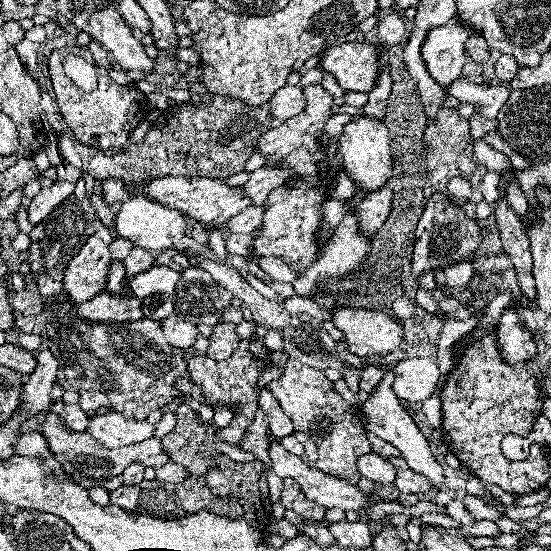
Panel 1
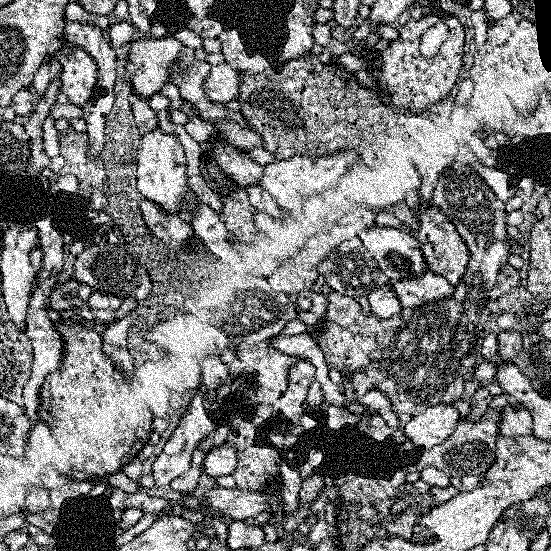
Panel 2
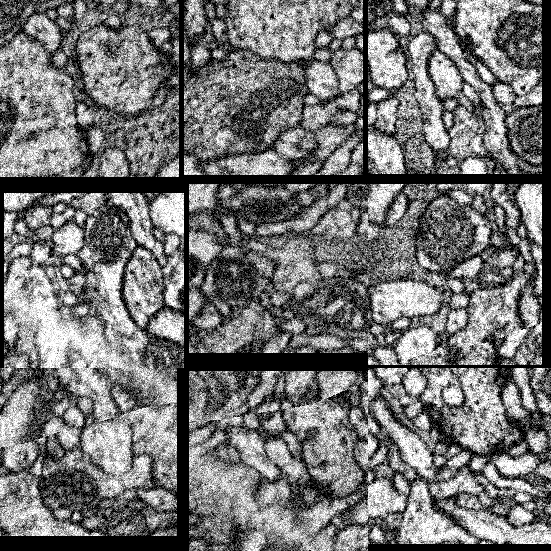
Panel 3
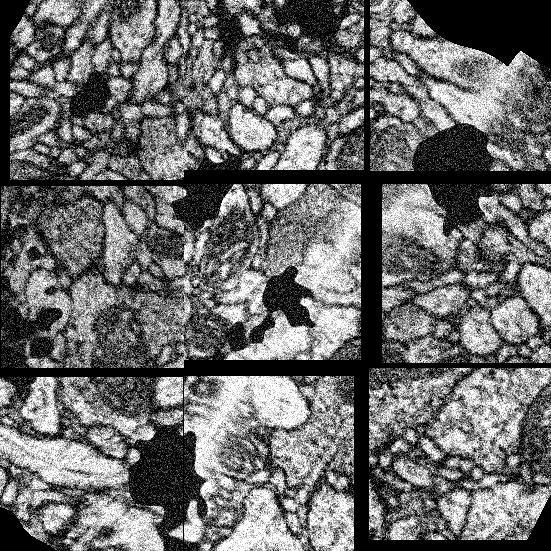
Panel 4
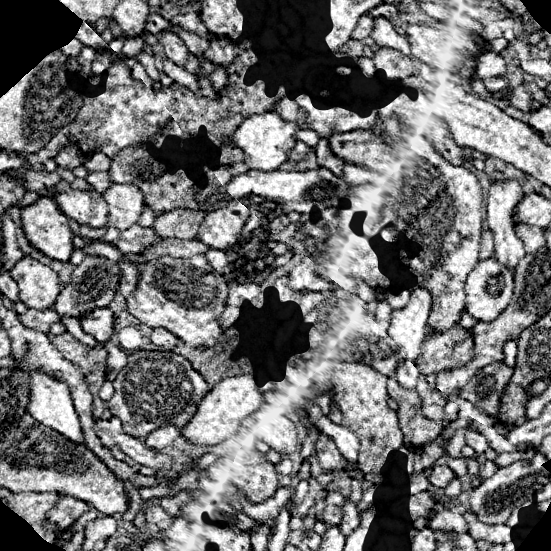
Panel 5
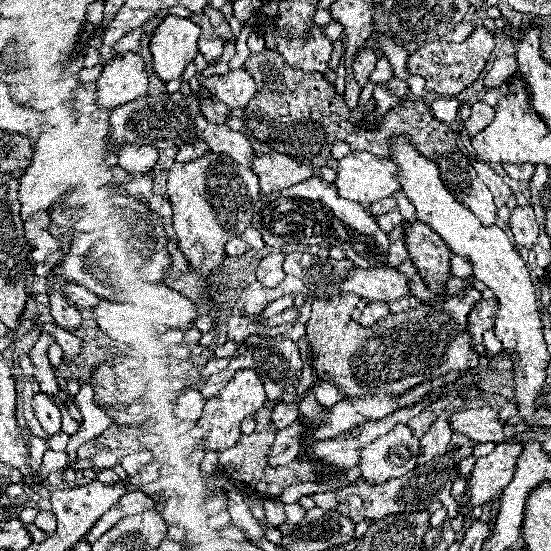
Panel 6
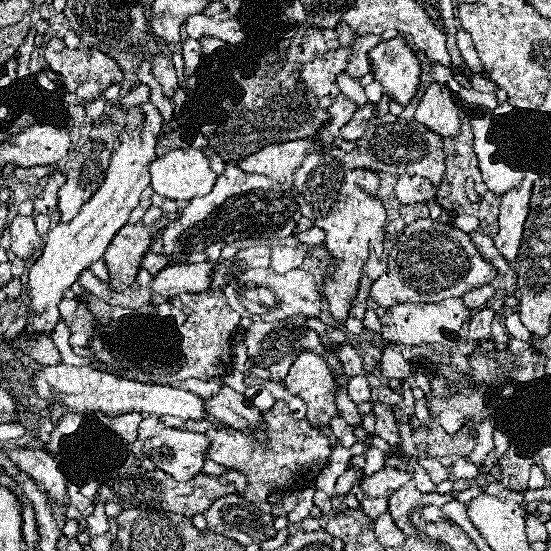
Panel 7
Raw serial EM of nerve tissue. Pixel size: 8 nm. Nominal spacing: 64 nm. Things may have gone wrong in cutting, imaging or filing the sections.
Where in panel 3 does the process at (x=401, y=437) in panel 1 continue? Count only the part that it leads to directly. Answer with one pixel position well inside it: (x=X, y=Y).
(x=413, y=450)

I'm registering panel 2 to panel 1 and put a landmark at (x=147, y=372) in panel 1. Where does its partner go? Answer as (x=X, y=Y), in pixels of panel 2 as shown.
(x=410, y=368)

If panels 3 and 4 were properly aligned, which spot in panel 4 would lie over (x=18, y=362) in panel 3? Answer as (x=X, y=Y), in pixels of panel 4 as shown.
(x=23, y=485)

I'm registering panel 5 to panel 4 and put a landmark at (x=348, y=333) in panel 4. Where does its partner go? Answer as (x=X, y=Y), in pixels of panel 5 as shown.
(x=220, y=212)

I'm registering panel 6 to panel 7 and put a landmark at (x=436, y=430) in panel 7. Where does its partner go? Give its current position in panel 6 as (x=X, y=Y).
(x=129, y=424)

